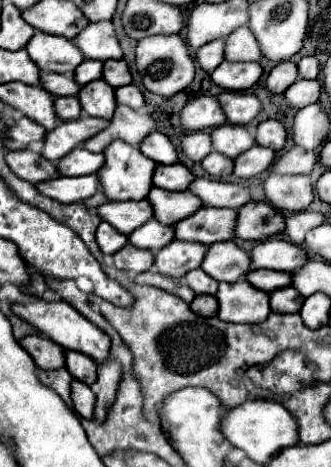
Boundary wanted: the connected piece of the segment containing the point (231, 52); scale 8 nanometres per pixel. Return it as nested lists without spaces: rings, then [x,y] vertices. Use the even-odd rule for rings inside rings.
[[[248,25],[236,29],[236,33],[230,33],[226,37],[226,55],[224,57],[228,61],[260,61],[262,59],[260,45]]]

